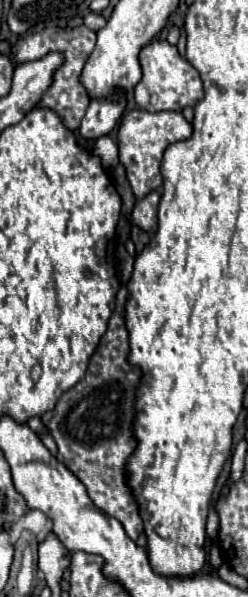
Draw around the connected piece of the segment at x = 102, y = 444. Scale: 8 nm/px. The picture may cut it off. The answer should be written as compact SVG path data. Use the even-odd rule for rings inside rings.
M126 284L120 286L116 294L116 310L108 320L108 330L102 336L94 356L90 358L84 378L62 394L56 408L42 414L40 420L54 438L58 446L56 458L66 464L76 478L88 488L92 502L114 516L126 530L126 534L136 540L144 532L144 524L138 512L138 502L126 484L126 464L138 446L134 436L136 424L136 392L142 384L142 370L128 362L130 342L124 322L124 306L128 300Z

